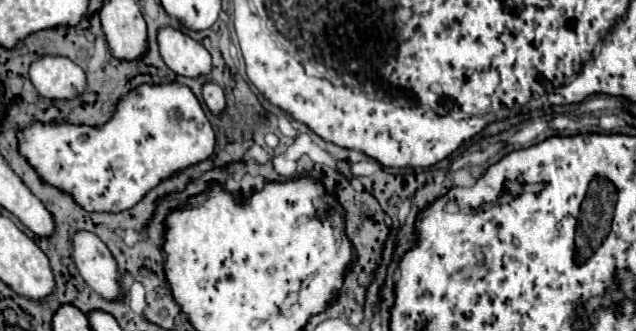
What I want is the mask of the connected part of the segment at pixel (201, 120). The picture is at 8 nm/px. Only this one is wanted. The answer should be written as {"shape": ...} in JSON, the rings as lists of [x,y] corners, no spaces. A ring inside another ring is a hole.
{"shape":[[[180,84],[138,86],[138,90],[126,94],[118,102],[114,118],[102,128],[72,126],[72,124],[56,124],[56,126],[32,124],[20,134],[20,152],[46,184],[72,194],[84,210],[124,212],[134,208],[162,180],[172,178],[178,172],[186,170],[188,166],[194,166],[210,158],[214,152],[214,130],[190,88]]]}

